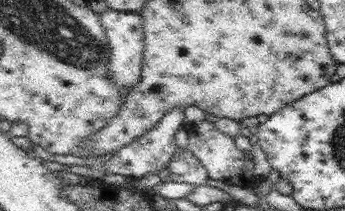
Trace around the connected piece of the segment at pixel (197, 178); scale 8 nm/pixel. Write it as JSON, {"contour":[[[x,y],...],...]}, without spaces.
{"contour":[[[185,148],[179,150],[179,154],[173,156],[173,160],[167,164],[167,170],[171,174],[171,182],[187,182],[193,188],[207,184],[207,172],[201,162],[197,162]]]}

